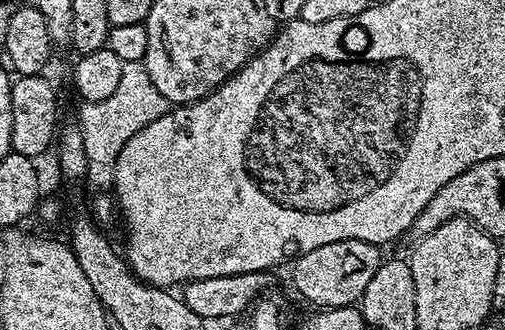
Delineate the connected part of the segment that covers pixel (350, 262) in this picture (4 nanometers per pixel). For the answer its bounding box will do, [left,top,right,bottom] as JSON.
[291,239,382,309]

